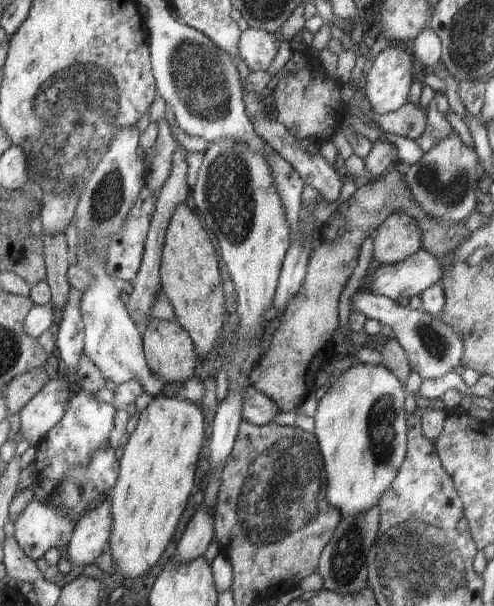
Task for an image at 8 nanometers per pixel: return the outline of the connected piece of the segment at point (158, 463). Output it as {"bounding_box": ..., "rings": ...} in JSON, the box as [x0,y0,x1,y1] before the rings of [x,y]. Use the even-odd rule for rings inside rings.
{"bounding_box":[106,394,205,579],"rings":[[[161,394],[152,396],[151,403],[141,410],[135,430],[129,435],[127,444],[123,447],[123,455],[118,460],[119,473],[115,487],[106,495],[111,503],[113,521],[107,548],[120,579],[135,579],[145,575],[151,567],[159,563],[163,551],[171,543],[179,517],[195,485],[195,469],[205,439],[203,427],[205,425],[201,407],[180,397]]]}

